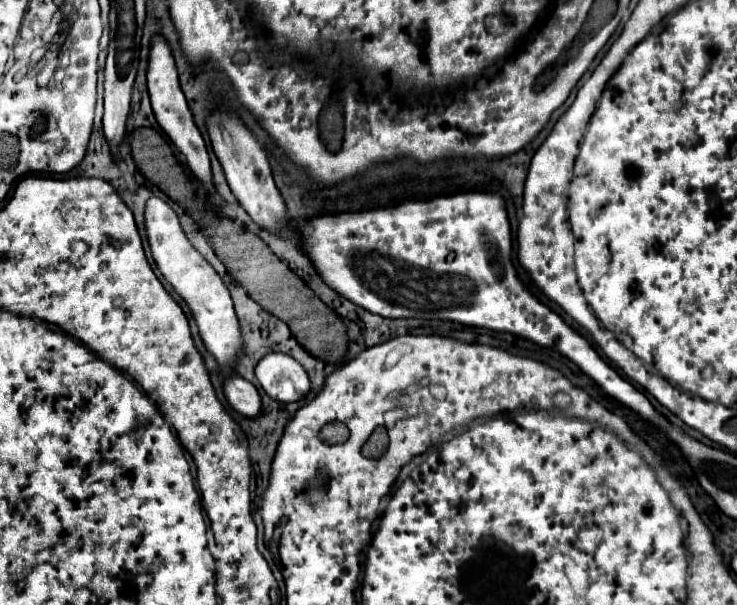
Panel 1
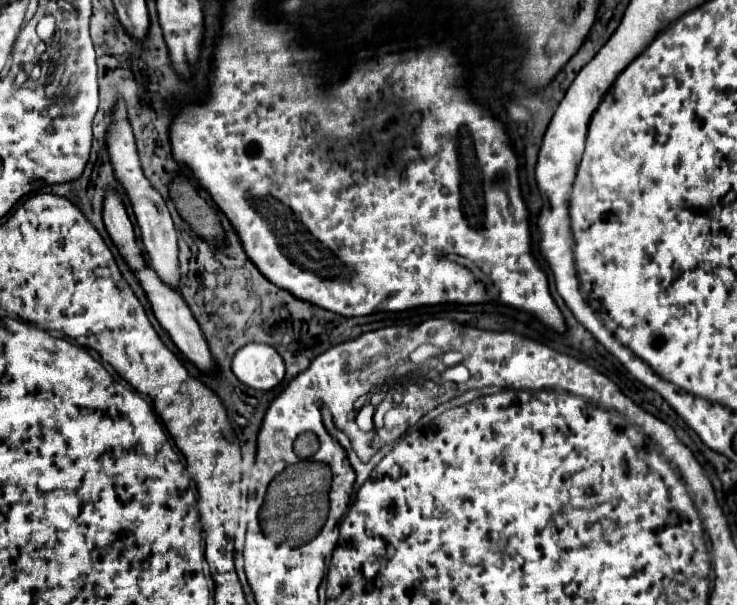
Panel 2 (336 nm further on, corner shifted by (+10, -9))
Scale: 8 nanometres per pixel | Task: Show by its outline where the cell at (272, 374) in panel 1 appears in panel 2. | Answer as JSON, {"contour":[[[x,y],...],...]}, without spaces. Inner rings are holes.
{"contour":[[[246,344],[232,360],[232,372],[254,390],[272,390],[284,378],[284,360],[268,344]]]}

